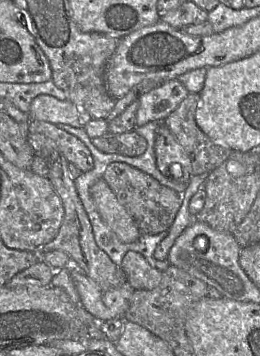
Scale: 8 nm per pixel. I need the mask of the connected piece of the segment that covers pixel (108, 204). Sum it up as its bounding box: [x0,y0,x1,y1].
[90,178,142,243]

